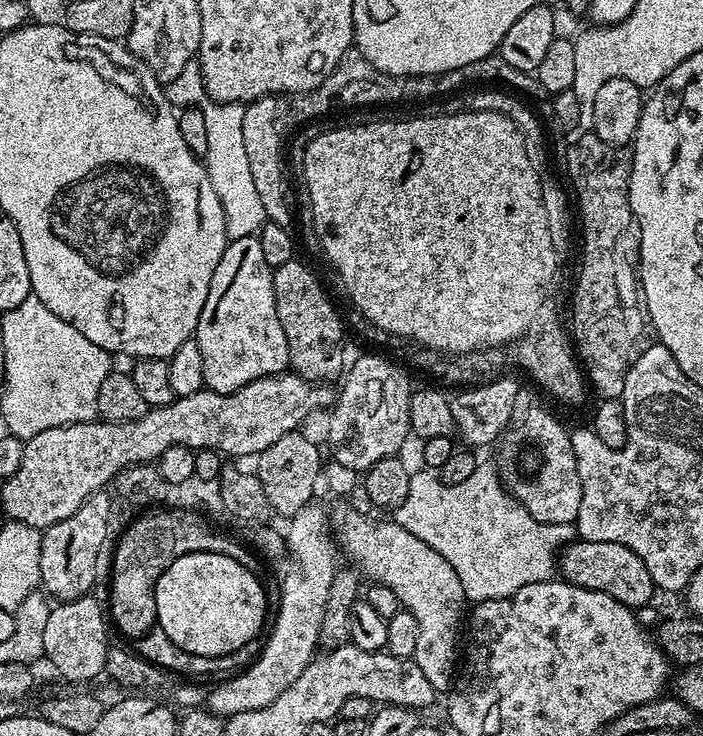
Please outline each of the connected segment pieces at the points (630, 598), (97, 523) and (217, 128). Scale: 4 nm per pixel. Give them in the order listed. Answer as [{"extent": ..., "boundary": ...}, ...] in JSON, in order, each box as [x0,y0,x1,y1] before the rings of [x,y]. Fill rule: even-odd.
[{"extent":[558,539,658,610],"boundary":[[[577,539],[563,549],[558,560],[558,568],[563,579],[569,584],[577,584],[580,588],[589,588],[610,594],[627,608],[641,610],[652,600],[652,595],[658,592],[650,578],[650,570],[646,570],[646,562],[634,554],[626,546],[618,542],[590,542]]]},{"extent":[40,491,112,601],"boundary":[[[107,491],[95,492],[70,518],[51,524],[43,529],[40,547],[40,584],[43,591],[53,601],[77,600],[89,595],[96,584],[96,575],[100,572],[100,555],[109,543],[106,538],[110,502],[112,496]]]},{"extent":[164,62,268,240],"boundary":[[[193,62],[178,74],[178,78],[164,84],[164,93],[173,109],[200,108],[202,118],[206,118],[206,142],[208,155],[206,167],[208,177],[218,194],[218,202],[222,202],[222,214],[226,218],[226,230],[233,240],[246,238],[259,233],[260,228],[268,220],[266,210],[262,210],[262,198],[258,198],[258,189],[254,186],[254,177],[250,175],[250,161],[246,159],[246,146],[242,142],[243,103],[219,104],[210,98],[200,73],[199,63]]]}]

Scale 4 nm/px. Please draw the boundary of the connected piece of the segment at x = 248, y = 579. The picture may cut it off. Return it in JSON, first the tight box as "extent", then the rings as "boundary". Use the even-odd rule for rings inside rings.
{"extent":[156,552,268,658],"boundary":[[[195,552],[178,558],[178,562],[166,569],[156,583],[156,622],[159,631],[164,631],[169,642],[181,648],[181,653],[190,656],[207,658],[241,649],[260,636],[260,627],[268,612],[268,596],[259,578],[257,573],[251,572],[226,554]]]}

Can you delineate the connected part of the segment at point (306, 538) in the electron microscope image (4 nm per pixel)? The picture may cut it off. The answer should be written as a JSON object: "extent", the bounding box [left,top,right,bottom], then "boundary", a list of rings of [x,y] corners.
{"extent":[206,503,338,718],"boundary":[[[319,503],[307,504],[298,514],[287,521],[288,536],[286,532],[286,552],[292,555],[292,569],[284,576],[284,585],[280,592],[280,609],[276,612],[276,625],[272,628],[272,633],[268,636],[268,641],[264,640],[260,649],[260,656],[255,662],[240,676],[232,679],[225,679],[217,686],[213,692],[209,691],[206,696],[207,711],[218,717],[227,718],[234,714],[246,714],[246,710],[262,710],[286,690],[306,670],[306,666],[317,655],[320,644],[320,623],[322,614],[326,606],[326,594],[330,590],[330,582],[336,577],[338,565],[338,548],[330,539],[329,533],[324,533],[324,518],[326,522],[326,512],[318,506]]]}

